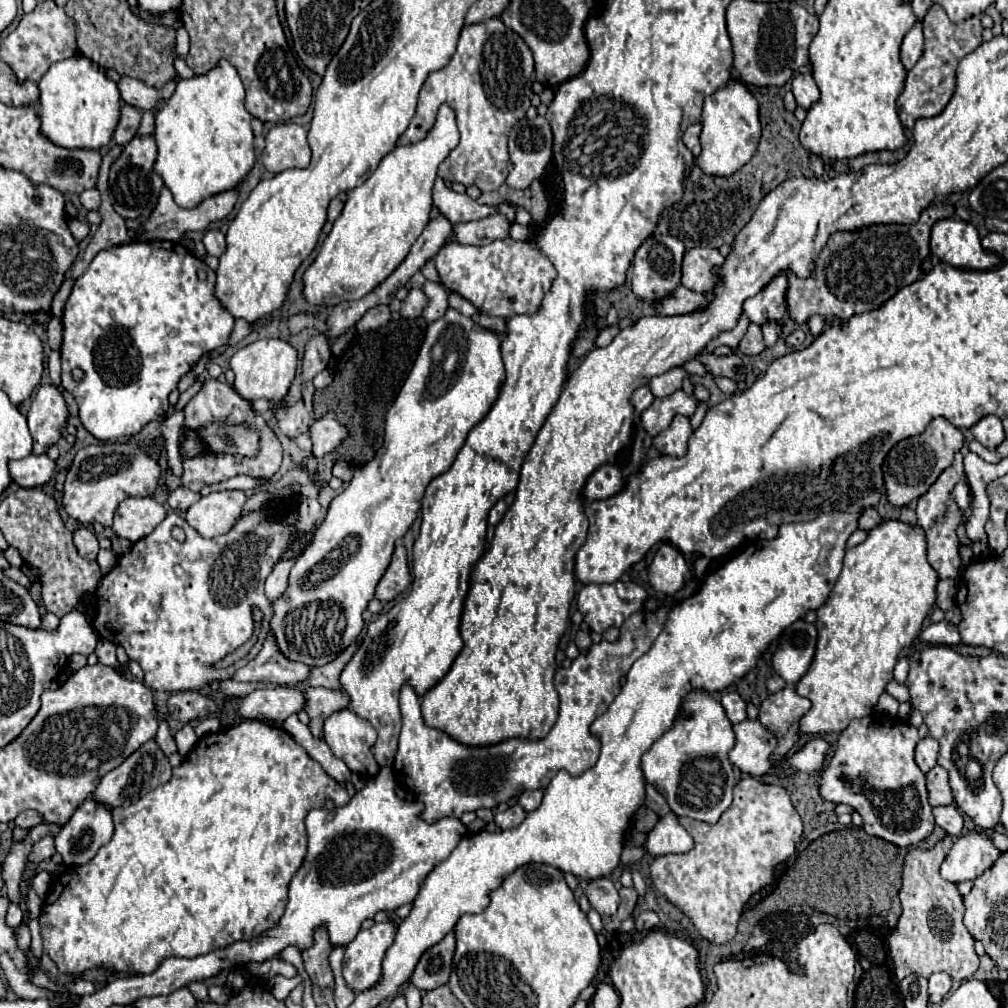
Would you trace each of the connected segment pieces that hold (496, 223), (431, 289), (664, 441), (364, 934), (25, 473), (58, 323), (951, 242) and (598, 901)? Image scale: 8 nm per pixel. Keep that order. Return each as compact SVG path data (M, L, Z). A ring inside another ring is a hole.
M502 215L484 217L468 223L456 223L454 241L462 245L488 245L494 239L508 237L508 227L510 223Z
M432 281L424 283L424 293L428 297L428 305L422 311L422 317L430 323L430 321L442 317L442 313L446 311L446 307L448 307L448 293L438 283L432 283Z
M674 417L672 425L664 431L660 431L654 439L652 439L652 447L660 453L660 455L668 455L668 457L684 457L686 455L686 443L688 437L692 435L692 427L690 427L690 419L688 417Z
M392 921L376 923L370 929L360 929L354 941L346 945L342 975L354 991L366 991L380 979L380 963L386 949L392 945L396 925Z
M28 455L10 461L10 475L20 487L42 487L56 473L56 463L48 455Z
M52 315L50 321L48 321L48 327L46 327L46 333L48 333L48 345L50 345L50 349L58 351L60 345L62 345L62 333L64 333L62 319Z
M958 217L936 221L930 237L930 251L944 263L962 269L990 269L990 255L982 249L972 223Z
M606 877L590 881L586 887L586 897L588 897L590 905L600 915L614 915L618 909L618 903L620 903L620 897L618 897L614 883Z

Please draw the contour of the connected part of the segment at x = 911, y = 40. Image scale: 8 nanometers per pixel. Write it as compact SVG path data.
M918 19L912 25L912 29L904 35L902 49L900 49L900 57L902 57L902 63L904 63L906 69L912 69L914 63L920 59L922 45L924 45L924 39L922 39L922 21Z

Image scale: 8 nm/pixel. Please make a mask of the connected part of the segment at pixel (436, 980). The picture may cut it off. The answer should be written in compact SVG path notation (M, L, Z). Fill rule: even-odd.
M450 931L440 943L430 947L418 961L410 981L420 991L432 991L448 983L450 961L454 955L454 933Z

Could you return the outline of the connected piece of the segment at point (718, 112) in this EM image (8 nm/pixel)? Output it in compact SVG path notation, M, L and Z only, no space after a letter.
M730 79L724 87L716 89L704 99L702 111L702 153L696 163L704 173L710 175L730 175L738 171L754 155L760 141L760 107L750 89L738 81Z

